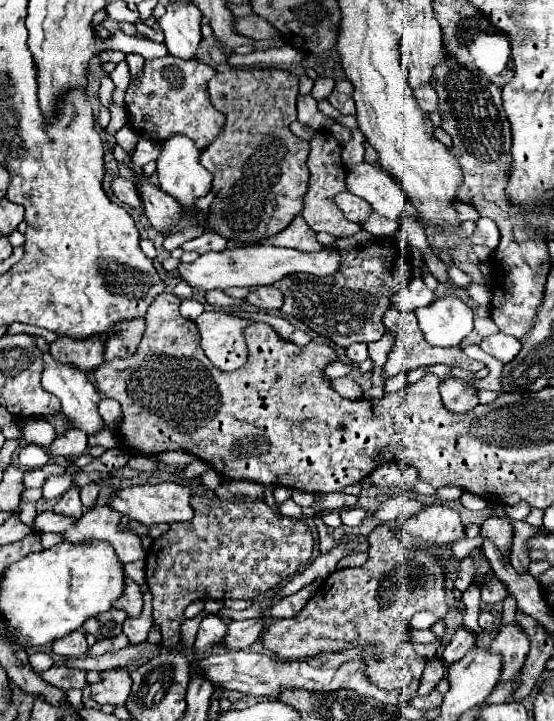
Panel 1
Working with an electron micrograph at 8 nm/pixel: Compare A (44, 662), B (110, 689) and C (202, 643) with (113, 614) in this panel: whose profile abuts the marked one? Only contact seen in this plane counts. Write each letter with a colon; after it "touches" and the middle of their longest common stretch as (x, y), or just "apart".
A: apart
B: apart
C: apart

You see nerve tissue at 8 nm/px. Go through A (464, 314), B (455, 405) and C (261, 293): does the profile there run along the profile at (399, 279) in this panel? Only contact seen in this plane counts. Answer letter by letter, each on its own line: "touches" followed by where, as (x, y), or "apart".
A: apart
B: apart
C: touches (281, 293)

